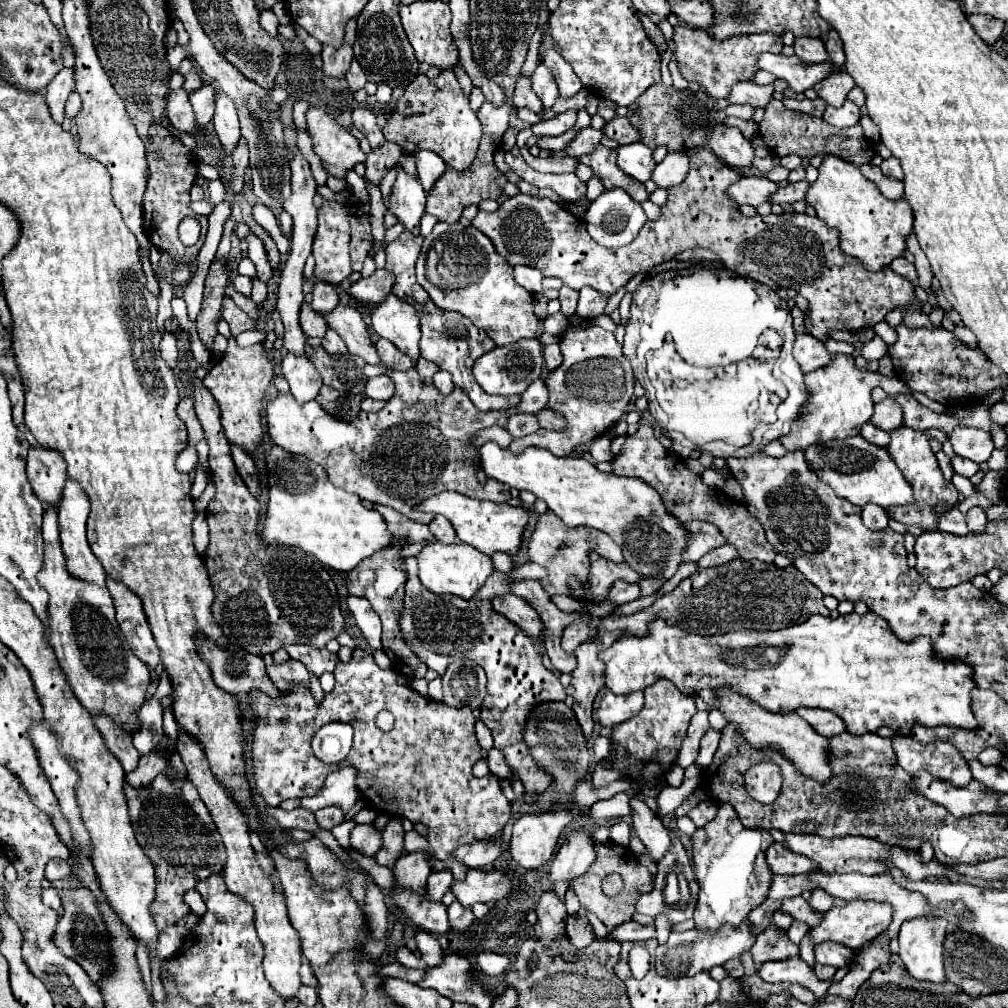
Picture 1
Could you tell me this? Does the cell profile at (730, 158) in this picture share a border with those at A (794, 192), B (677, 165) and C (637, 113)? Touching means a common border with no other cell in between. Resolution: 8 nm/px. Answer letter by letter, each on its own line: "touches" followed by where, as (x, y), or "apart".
A: apart
B: apart
C: touches (709, 134)

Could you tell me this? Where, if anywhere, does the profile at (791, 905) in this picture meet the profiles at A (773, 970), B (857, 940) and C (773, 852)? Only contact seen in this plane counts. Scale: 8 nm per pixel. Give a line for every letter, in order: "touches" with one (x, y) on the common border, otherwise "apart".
A: apart
B: touches (817, 922)
C: apart

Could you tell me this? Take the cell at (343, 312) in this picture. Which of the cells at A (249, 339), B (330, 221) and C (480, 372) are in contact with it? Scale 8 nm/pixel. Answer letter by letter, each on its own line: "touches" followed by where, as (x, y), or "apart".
A: apart
B: apart
C: apart

